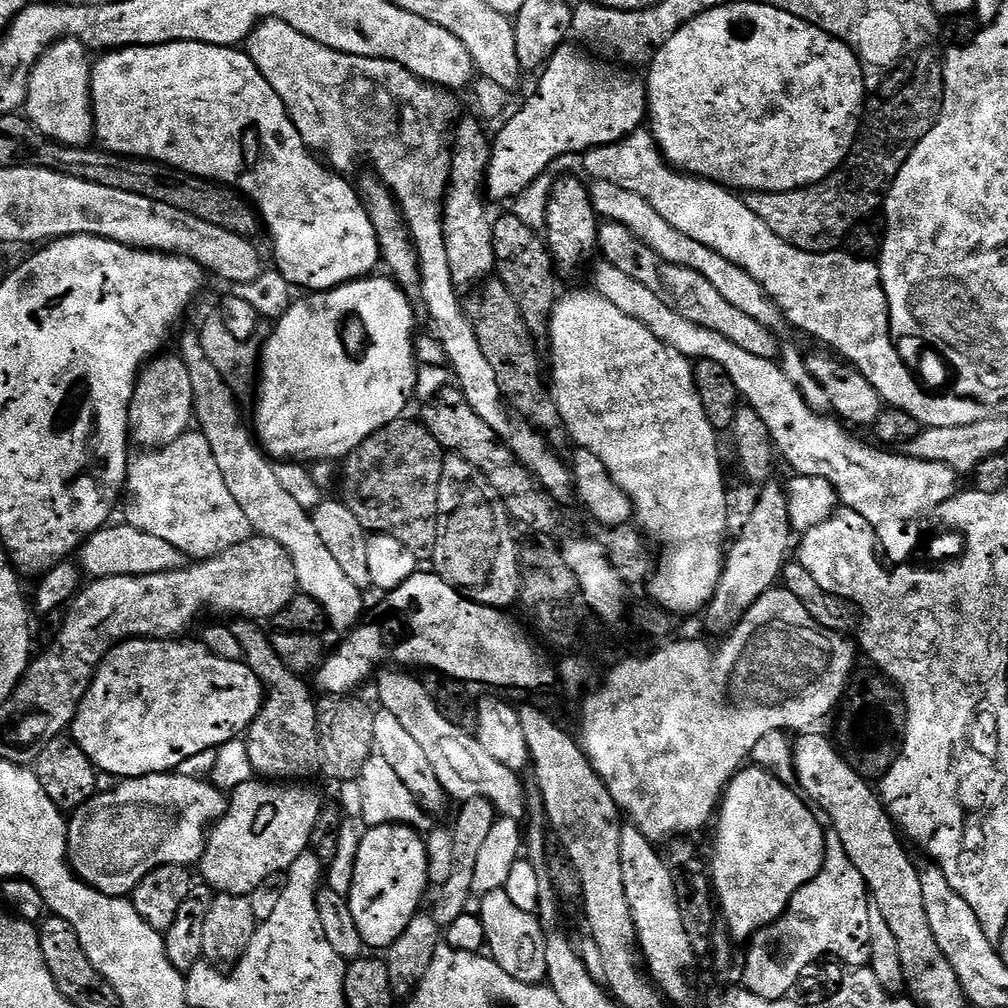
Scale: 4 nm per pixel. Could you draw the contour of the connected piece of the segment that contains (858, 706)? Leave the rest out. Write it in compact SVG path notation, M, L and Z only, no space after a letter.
M875 675L865 680L857 679L847 689L835 717L841 753L856 773L869 782L879 781L888 773L890 766L894 766L904 748L904 732L908 728L908 705L904 703L903 695L891 680Z

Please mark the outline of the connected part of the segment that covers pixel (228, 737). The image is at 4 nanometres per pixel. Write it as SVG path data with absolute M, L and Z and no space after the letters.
M133 638L115 645L112 651L104 657L100 667L96 670L96 675L92 677L92 685L89 686L88 693L81 698L76 717L72 719L70 725L70 736L101 773L109 772L112 776L120 776L116 778L131 778L133 776L153 776L159 772L172 772L179 769L180 764L186 762L186 758L194 758L194 754L202 754L202 750L217 749L226 742L243 737L246 726L254 722L254 718L260 712L260 707L264 705L266 689L257 676L250 671L247 663L218 658L214 654L210 654L210 650L206 650L206 646L199 639L188 639Z

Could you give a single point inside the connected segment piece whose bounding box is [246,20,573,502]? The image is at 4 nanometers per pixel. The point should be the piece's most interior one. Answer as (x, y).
(347, 106)

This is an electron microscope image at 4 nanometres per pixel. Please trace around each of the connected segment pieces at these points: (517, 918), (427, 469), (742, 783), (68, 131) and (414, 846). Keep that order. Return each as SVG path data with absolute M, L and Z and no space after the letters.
M507 888L490 890L485 896L479 897L478 903L480 903L478 915L482 929L485 930L484 943L487 955L495 964L502 966L502 970L506 970L506 974L510 974L510 978L514 978L523 984L544 984L548 975L546 970L546 928L539 915L536 912L527 912L518 906L514 906Z
M396 424L379 428L346 457L342 464L344 477L340 480L340 488L344 491L342 499L354 514L354 518L358 518L365 533L398 538L398 542L402 542L406 550L410 550L418 558L424 558L436 545L436 503L440 485L442 449L439 442L423 426L416 426L413 430L412 445L409 448L400 448L398 429Z
M745 766L728 783L718 805L710 877L719 915L724 915L724 920L728 923L726 931L733 941L748 942L756 932L775 924L787 911L788 903L794 894L822 870L826 832L825 829L820 829L815 815L817 816L817 813L809 807L799 791L783 784L765 768Z
M57 40L36 59L28 76L23 111L38 131L59 144L75 148L91 145L94 140L92 122L92 64L89 49L81 40Z
M383 824L377 828L369 827L365 831L358 846L358 858L354 862L354 882L346 899L350 914L354 914L354 926L358 926L358 934L362 934L362 942L369 949L387 950L421 911L420 899L424 891L430 888L424 841L425 837L421 833L415 828L407 828L405 824Z

